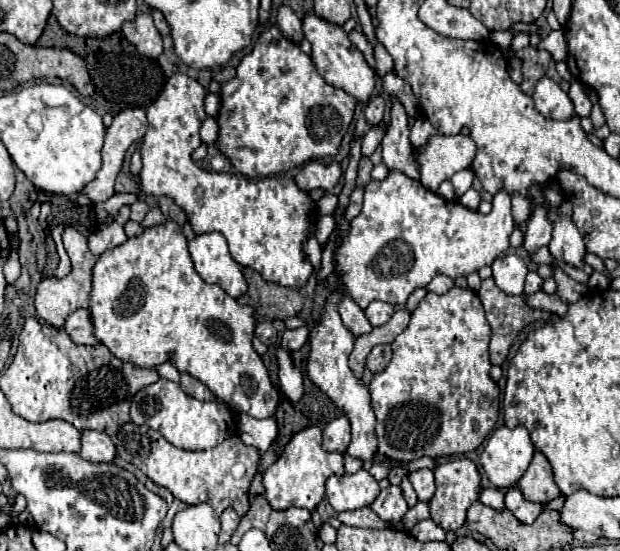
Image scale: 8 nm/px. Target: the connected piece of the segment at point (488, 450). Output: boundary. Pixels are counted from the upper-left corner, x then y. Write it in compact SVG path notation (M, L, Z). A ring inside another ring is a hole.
M501 426L487 440L481 454L481 466L497 488L511 488L519 482L531 464L535 448L525 426Z

